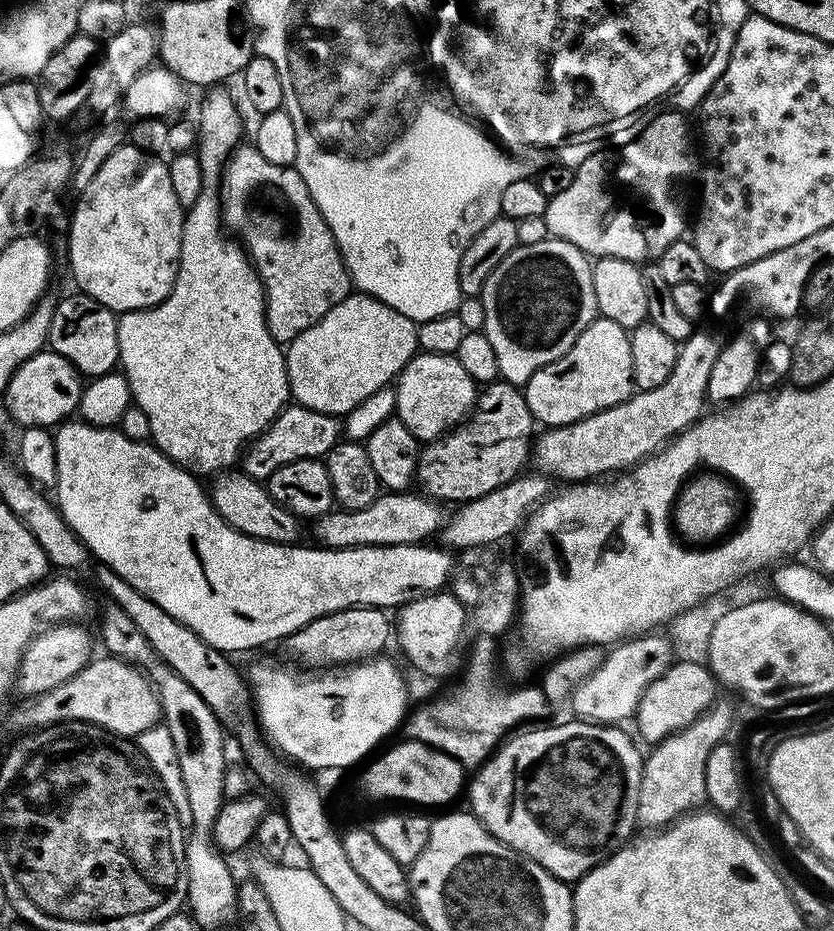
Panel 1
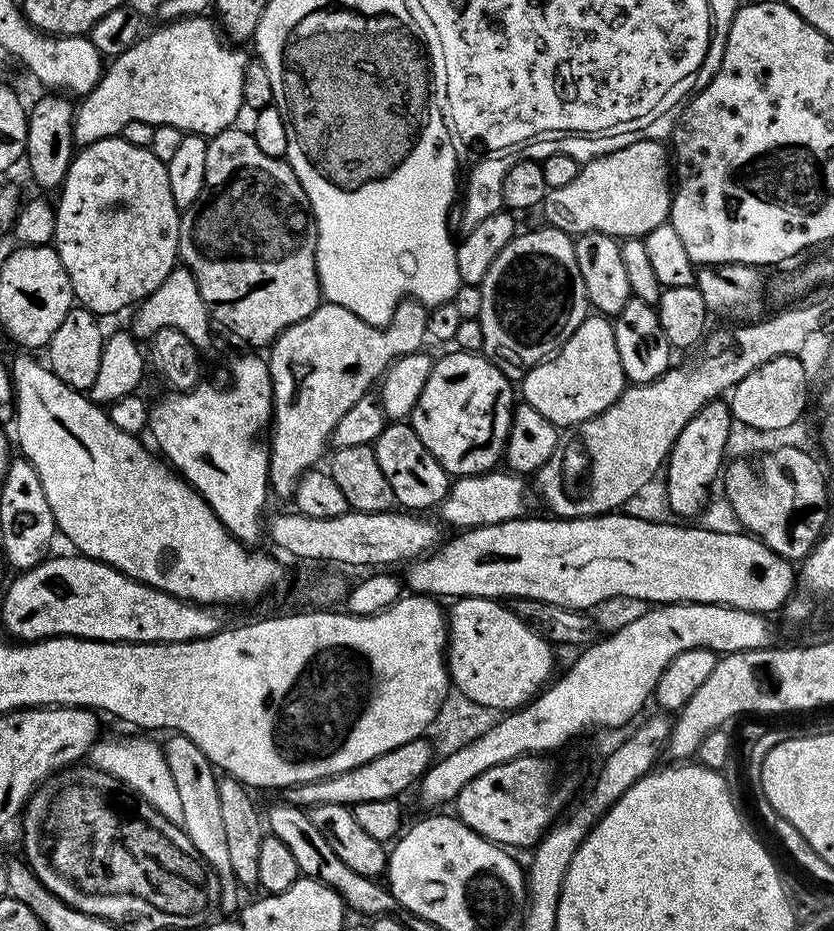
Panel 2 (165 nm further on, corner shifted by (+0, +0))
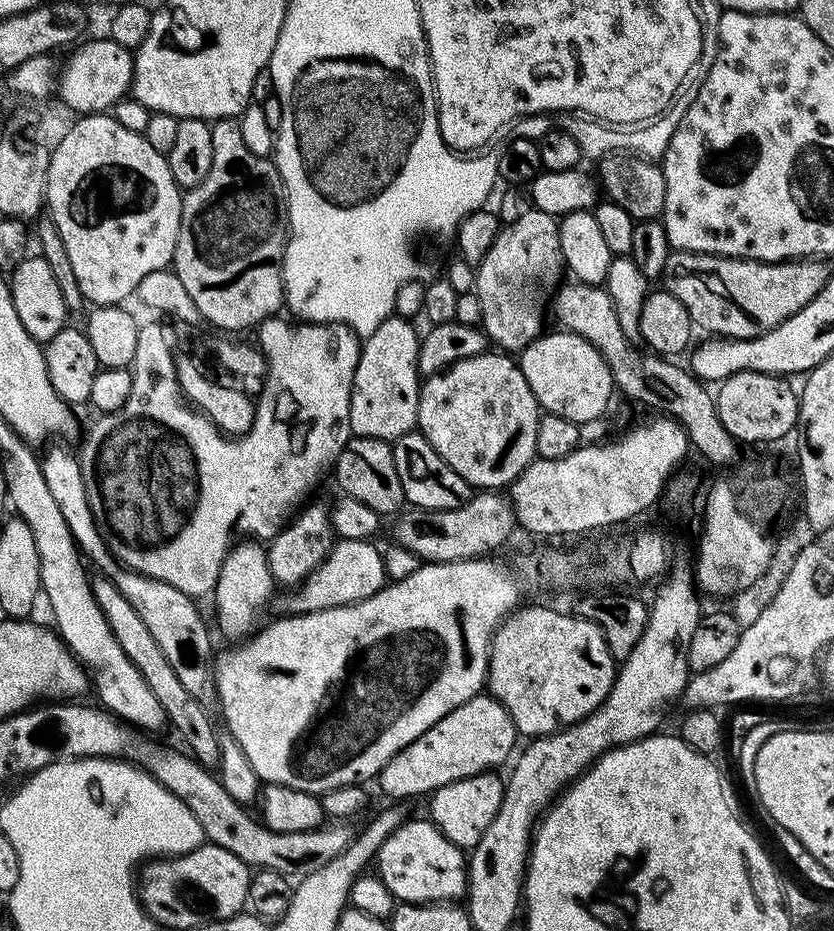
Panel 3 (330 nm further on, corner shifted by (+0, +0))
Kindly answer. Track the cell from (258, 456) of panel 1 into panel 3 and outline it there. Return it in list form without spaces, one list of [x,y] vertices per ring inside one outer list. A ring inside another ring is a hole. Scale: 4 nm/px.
[[[393,314],[387,316],[374,334],[363,337],[358,358],[362,375],[354,382],[350,398],[353,436],[391,442],[417,427],[422,377],[418,370],[420,336],[412,323],[411,319]]]

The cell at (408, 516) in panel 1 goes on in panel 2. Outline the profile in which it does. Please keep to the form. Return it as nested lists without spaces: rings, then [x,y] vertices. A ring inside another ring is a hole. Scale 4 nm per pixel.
[[[493,470],[483,472],[480,476],[458,476],[451,481],[448,496],[438,505],[439,519],[445,525],[456,528],[452,530],[467,530],[494,526],[498,522],[518,520],[524,512],[524,480],[523,475],[511,470]]]

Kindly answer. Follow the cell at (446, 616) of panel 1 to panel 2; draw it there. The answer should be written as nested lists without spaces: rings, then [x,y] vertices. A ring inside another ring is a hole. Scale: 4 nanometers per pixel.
[[[461,596],[446,616],[448,643],[446,659],[451,687],[466,698],[504,714],[509,710],[524,707],[553,679],[554,648],[543,636],[539,636],[527,620],[516,617],[511,607],[504,608],[499,599],[486,596]]]

